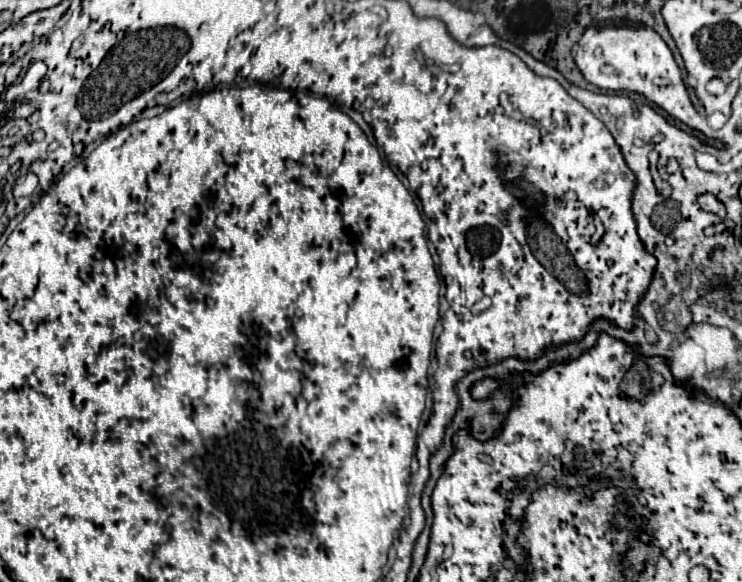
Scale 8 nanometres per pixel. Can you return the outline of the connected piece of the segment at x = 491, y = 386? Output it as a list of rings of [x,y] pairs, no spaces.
[[[487,378],[487,380],[481,380],[479,384],[475,384],[475,386],[471,388],[471,394],[473,394],[473,398],[477,398],[477,400],[483,400],[483,398],[491,396],[491,392],[493,392],[495,388],[499,388],[499,386],[501,386],[501,382]]]

